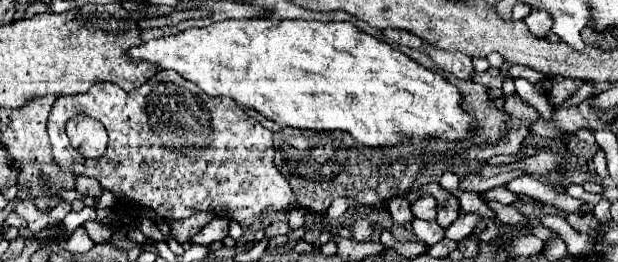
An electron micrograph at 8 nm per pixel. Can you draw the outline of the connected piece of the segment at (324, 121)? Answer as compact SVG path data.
M223 20L207 28L187 28L175 36L149 40L127 50L133 62L149 62L159 70L175 70L197 84L213 98L233 98L279 126L303 130L345 130L359 144L391 146L403 136L437 136L441 140L465 138L475 126L473 118L461 108L459 90L441 74L435 74L387 42L361 32L351 22L317 20Z

